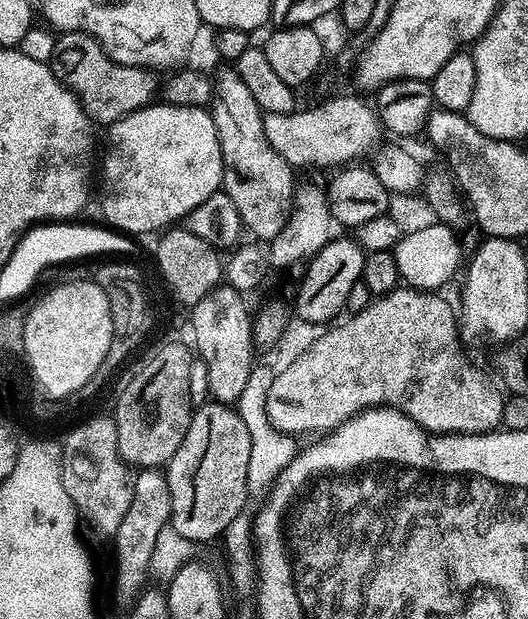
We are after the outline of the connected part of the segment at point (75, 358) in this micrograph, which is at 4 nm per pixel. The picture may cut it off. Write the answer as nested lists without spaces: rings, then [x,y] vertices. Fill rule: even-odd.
[[[94,280],[53,285],[48,291],[27,311],[22,354],[32,361],[34,372],[51,395],[65,394],[96,370],[96,362],[113,353],[110,300],[106,300],[106,292]]]

